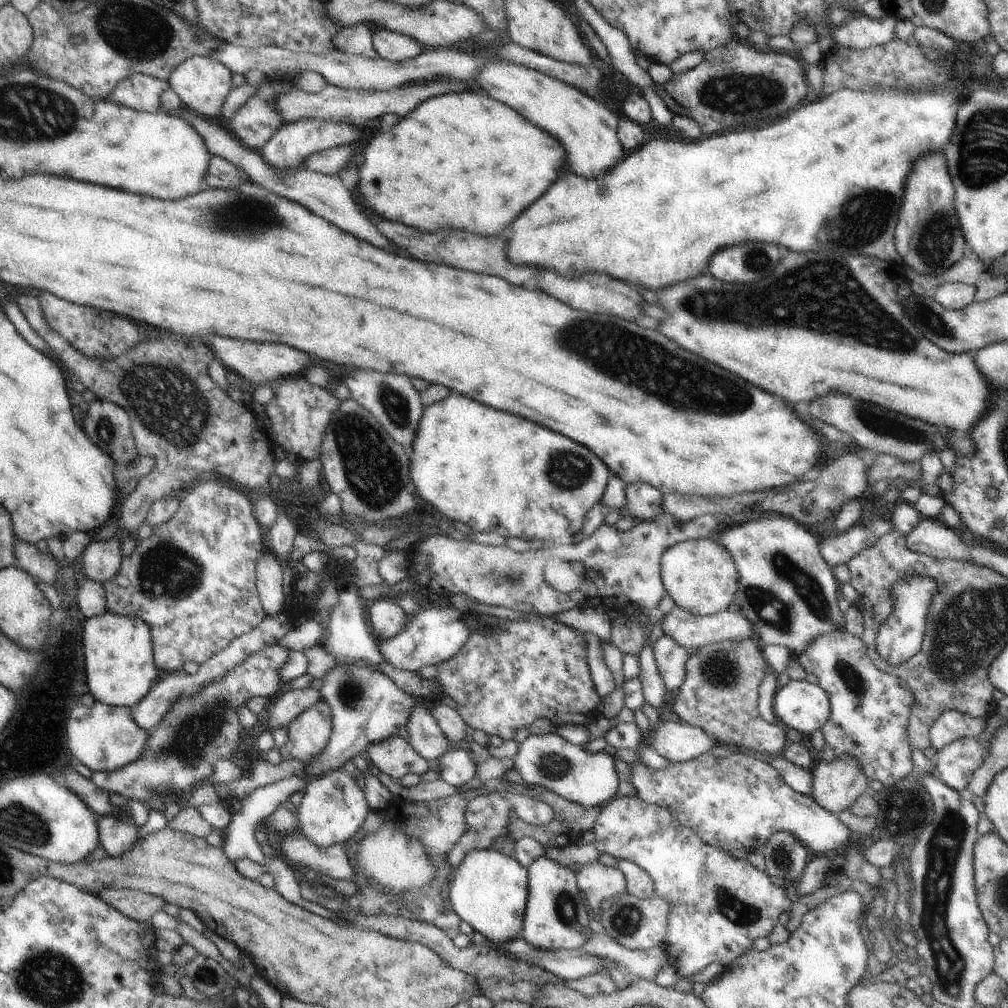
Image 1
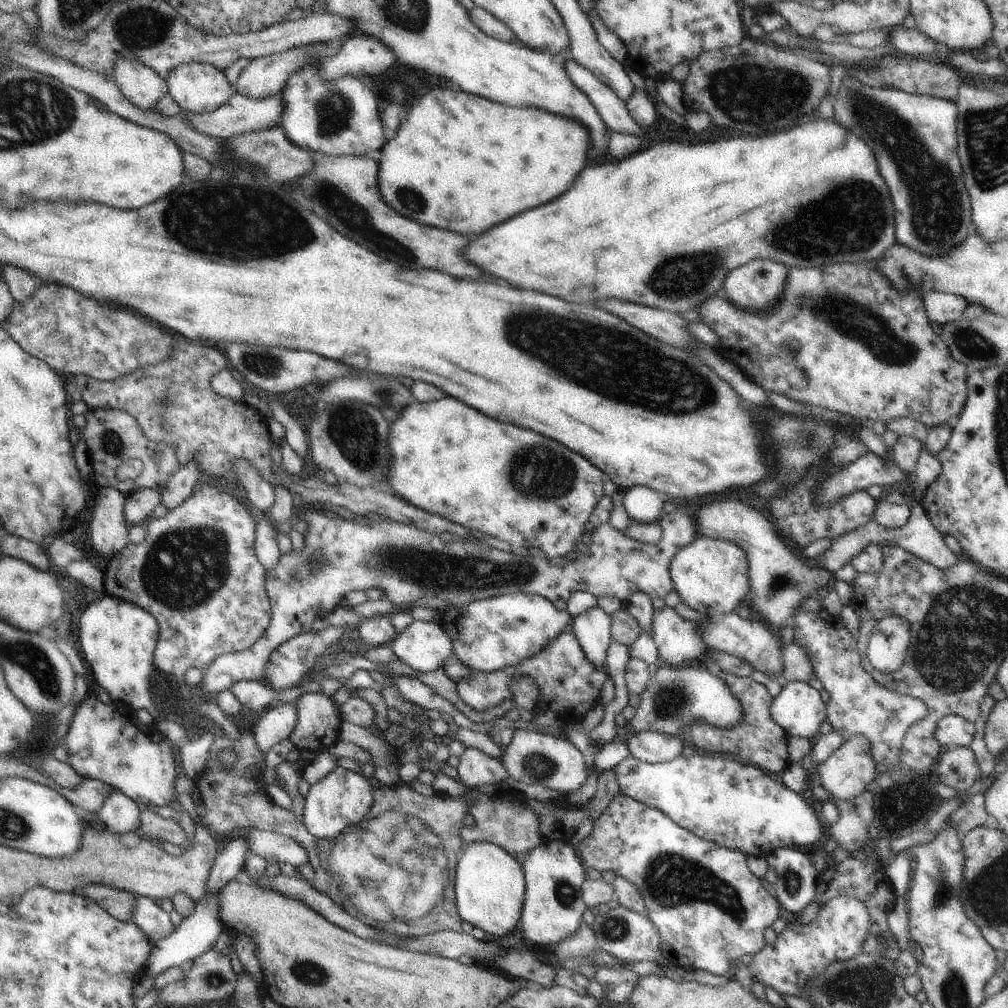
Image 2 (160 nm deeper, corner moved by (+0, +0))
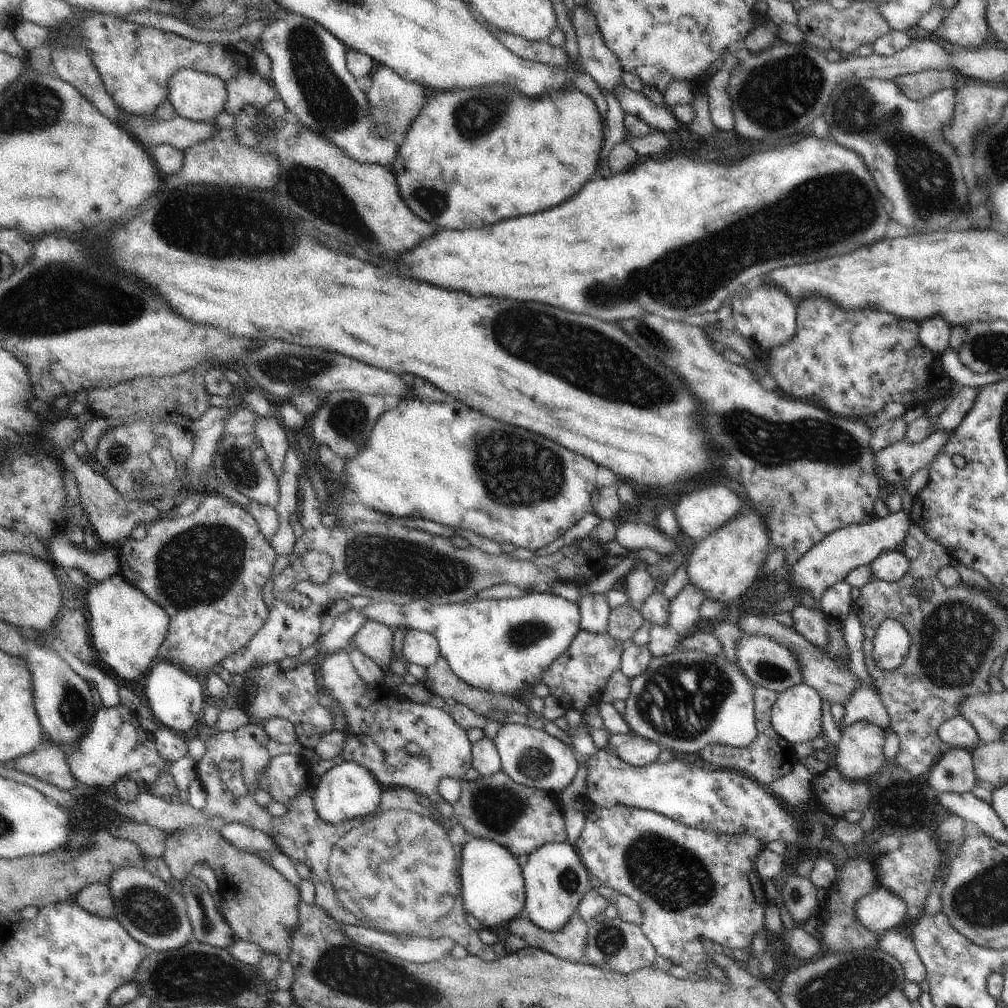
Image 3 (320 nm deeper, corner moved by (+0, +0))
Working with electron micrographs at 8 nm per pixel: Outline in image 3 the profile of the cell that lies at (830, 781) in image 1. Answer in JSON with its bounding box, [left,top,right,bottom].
[832,719,888,781]

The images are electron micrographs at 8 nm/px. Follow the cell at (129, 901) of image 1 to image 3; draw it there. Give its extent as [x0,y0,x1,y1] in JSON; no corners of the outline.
[73,884,114,919]

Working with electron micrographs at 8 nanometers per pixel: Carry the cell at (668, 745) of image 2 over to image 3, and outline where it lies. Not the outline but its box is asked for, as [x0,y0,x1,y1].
[608,732,663,767]

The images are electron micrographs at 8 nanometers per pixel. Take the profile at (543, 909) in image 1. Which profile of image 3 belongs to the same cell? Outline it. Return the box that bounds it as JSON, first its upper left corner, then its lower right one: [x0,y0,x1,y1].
[522,841,592,931]

